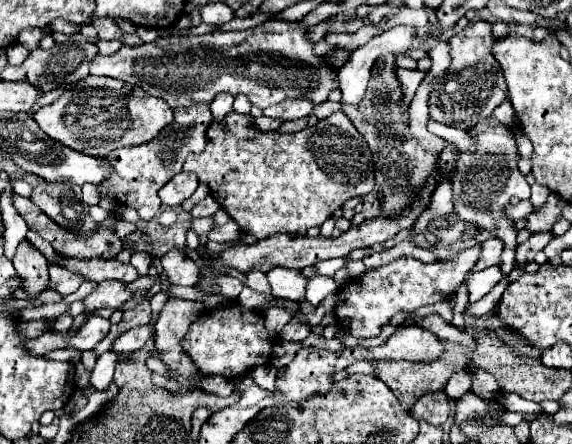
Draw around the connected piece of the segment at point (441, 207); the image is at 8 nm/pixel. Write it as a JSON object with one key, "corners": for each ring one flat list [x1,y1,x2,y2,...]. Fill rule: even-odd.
{"corners":[[447,182,439,184,437,190,433,192,433,198,431,198,431,208,423,211,423,213,416,220,412,227,414,233,423,233,428,235,428,242,431,245,435,245,440,242,438,238,432,235,427,230,427,224,439,216,445,216,445,214,451,214,453,212,453,198,451,198,451,186]]}

